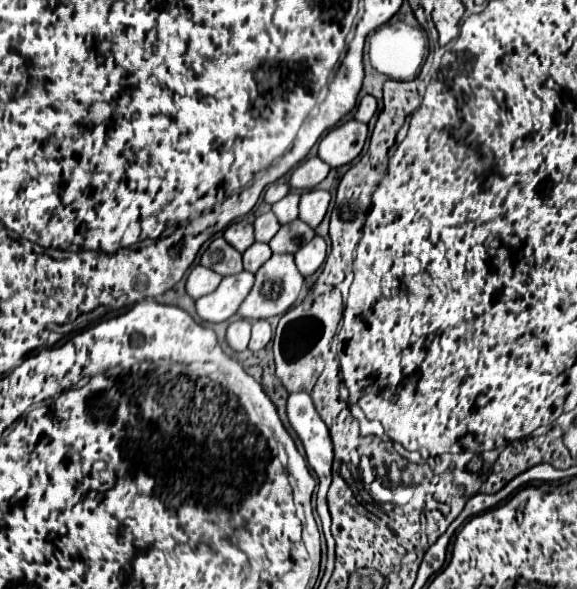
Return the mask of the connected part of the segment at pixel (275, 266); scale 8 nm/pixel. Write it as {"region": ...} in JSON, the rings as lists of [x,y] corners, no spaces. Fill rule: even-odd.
{"region":[[[273,255],[255,273],[255,285],[253,285],[251,293],[247,295],[247,299],[241,303],[237,315],[241,319],[247,319],[247,321],[261,321],[261,319],[269,319],[269,317],[275,317],[275,315],[283,315],[297,301],[301,287],[303,287],[303,277],[295,267],[293,255]]]}

